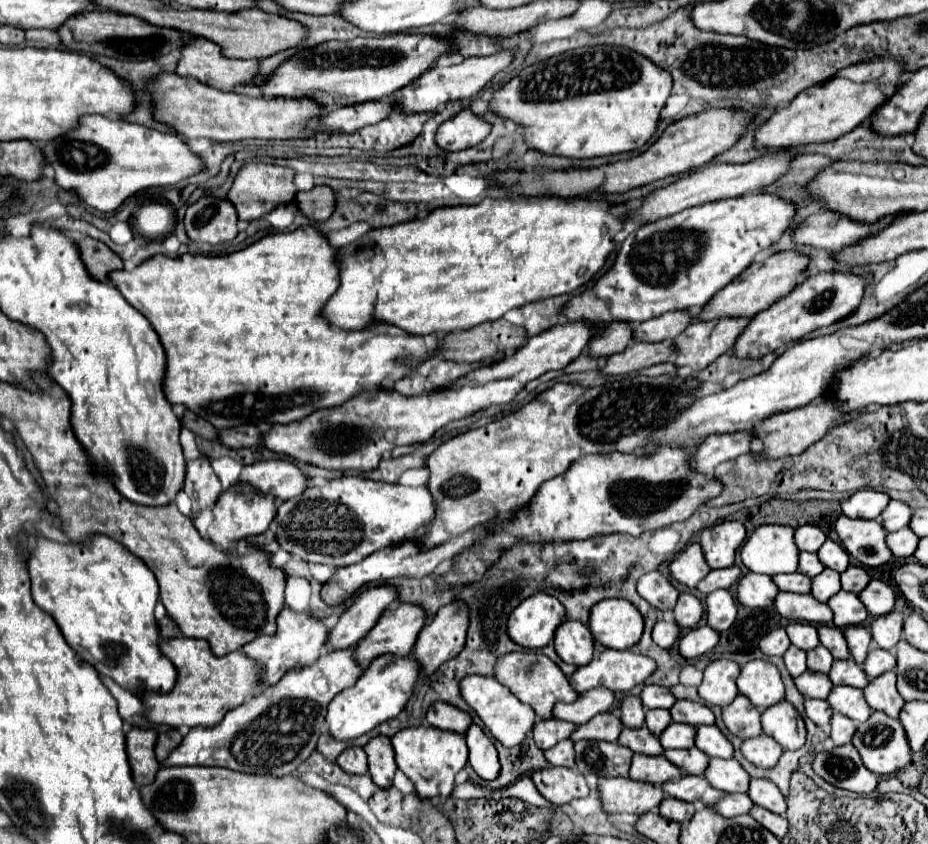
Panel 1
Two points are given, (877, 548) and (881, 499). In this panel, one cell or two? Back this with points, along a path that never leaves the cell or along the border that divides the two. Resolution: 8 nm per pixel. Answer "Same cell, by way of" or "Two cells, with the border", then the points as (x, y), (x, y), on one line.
Two cells, with the border (842, 515), (846, 515), (852, 518), (863, 518), (866, 520), (880, 520)

